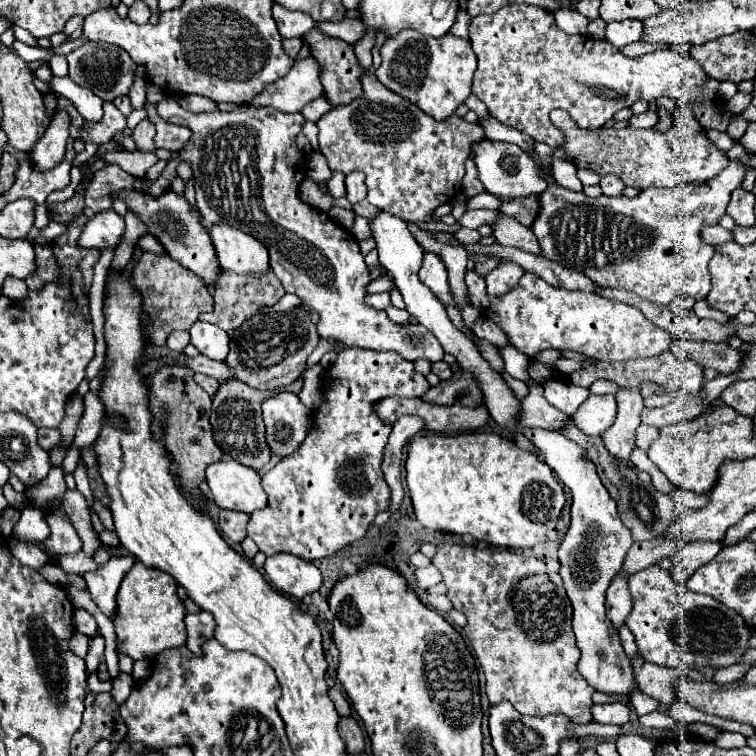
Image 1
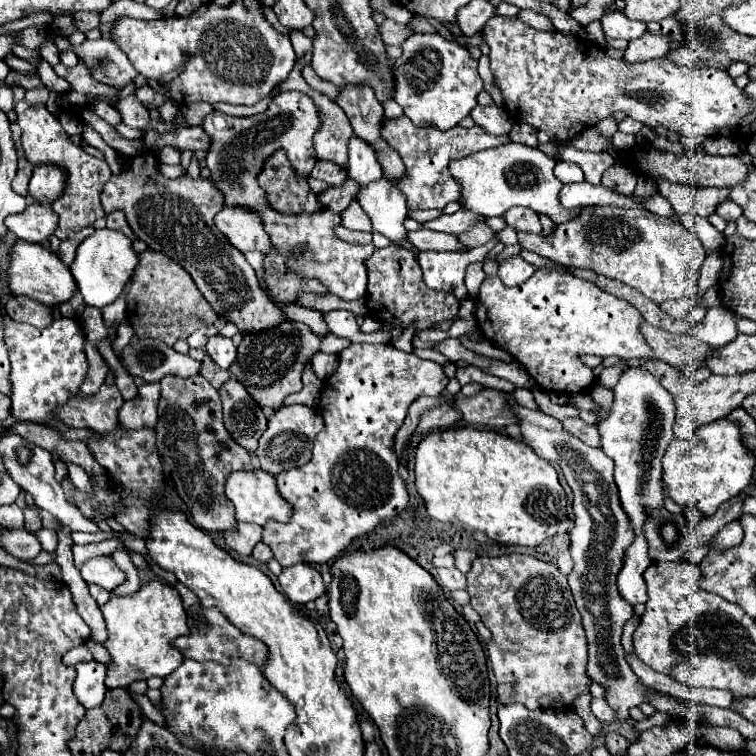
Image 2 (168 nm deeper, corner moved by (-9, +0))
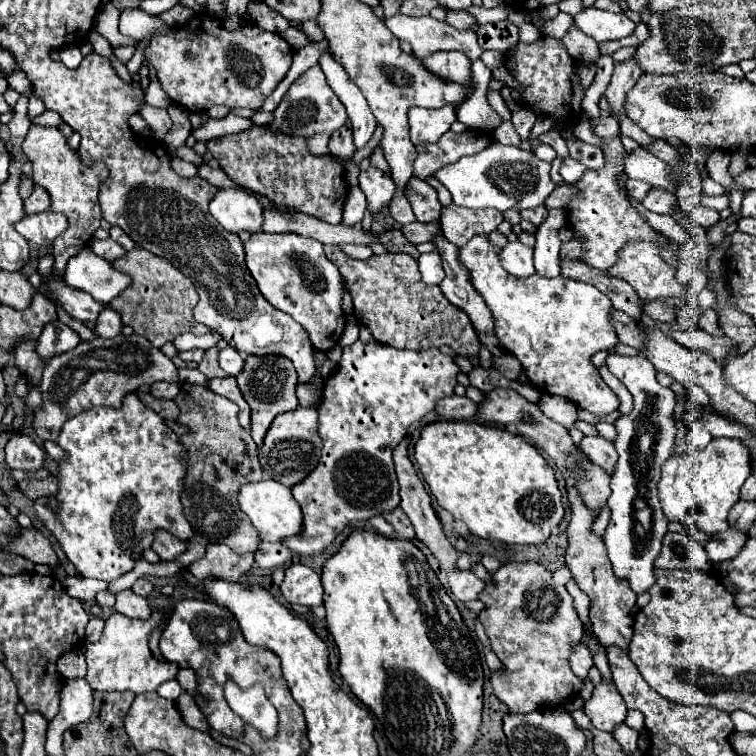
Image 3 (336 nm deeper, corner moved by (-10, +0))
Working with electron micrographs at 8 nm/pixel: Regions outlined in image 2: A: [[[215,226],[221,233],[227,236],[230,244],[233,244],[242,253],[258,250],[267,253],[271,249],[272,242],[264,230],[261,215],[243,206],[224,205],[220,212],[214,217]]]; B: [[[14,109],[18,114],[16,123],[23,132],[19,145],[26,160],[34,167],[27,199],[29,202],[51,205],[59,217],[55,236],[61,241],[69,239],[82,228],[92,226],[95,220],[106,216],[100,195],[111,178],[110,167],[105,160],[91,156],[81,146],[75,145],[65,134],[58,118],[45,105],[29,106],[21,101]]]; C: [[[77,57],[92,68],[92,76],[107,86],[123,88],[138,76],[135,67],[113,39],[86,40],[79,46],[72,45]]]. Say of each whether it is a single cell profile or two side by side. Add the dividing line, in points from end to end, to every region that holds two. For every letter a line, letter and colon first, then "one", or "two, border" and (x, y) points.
A: one
B: two, border (34, 167), (47, 163), (58, 167), (65, 175), (61, 194), (50, 204)
C: one

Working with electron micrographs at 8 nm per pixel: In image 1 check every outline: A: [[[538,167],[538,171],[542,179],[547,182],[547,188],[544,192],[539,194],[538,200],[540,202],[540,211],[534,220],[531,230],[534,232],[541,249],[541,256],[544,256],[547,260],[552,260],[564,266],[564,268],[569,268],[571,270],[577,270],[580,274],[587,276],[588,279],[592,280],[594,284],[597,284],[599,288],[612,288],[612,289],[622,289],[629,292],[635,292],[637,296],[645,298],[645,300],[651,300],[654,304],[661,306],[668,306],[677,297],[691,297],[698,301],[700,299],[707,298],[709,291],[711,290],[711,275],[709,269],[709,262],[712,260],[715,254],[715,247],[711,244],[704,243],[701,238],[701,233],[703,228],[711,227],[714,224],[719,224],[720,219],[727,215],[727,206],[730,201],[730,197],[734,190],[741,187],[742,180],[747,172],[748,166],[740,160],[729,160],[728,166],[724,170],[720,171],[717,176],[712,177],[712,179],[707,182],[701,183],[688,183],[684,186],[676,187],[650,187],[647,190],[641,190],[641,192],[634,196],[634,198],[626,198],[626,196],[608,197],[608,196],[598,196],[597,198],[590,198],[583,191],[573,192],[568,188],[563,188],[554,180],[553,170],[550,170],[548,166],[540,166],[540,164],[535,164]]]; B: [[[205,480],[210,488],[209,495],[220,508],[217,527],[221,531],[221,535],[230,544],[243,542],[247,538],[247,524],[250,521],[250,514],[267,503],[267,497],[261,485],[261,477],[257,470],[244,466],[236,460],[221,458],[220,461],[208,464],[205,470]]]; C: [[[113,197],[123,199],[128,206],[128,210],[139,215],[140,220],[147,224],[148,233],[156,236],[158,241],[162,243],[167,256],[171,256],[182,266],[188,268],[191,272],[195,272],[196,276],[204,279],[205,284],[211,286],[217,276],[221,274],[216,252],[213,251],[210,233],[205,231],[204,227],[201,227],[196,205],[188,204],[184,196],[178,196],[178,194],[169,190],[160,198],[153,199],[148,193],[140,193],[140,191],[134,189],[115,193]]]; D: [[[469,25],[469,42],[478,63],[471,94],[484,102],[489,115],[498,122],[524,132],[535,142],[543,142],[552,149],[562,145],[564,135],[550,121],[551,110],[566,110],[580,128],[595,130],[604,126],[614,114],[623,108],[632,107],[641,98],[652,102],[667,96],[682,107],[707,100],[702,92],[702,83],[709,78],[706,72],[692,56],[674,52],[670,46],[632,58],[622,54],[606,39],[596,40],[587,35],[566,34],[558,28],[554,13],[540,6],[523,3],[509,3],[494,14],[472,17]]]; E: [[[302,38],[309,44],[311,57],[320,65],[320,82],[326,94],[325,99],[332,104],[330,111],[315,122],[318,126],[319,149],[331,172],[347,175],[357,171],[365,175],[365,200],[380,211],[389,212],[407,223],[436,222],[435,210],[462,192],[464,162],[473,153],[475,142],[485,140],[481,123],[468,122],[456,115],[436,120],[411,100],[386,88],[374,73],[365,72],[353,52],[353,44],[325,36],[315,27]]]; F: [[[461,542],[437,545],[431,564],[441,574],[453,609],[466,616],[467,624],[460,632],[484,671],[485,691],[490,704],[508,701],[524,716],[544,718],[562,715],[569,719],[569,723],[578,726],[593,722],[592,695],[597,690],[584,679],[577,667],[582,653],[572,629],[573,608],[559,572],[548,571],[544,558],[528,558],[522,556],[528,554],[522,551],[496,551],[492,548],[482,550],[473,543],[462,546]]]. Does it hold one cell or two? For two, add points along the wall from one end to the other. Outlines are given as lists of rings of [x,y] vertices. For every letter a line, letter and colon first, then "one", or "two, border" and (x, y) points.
A: one
B: two, border (220, 509), (245, 511), (249, 515)
C: one
D: one
E: two, border (364, 70), (359, 77), (360, 94), (347, 103), (332, 105)
F: one

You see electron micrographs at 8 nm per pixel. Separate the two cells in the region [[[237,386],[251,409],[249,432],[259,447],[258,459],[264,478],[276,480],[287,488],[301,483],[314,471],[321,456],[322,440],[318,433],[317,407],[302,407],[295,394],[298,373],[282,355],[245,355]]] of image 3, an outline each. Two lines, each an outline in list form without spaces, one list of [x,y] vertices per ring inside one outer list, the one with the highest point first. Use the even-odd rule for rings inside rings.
[[[245,355],[242,371],[236,375],[237,386],[244,395],[244,400],[251,409],[251,426],[249,432],[258,447],[263,441],[274,418],[281,413],[289,412],[299,406],[295,394],[298,385],[298,373],[291,361],[282,355]]]
[[[298,406],[294,410],[284,412],[274,418],[270,429],[266,432],[263,446],[259,447],[258,459],[262,465],[264,478],[276,480],[287,488],[301,483],[314,471],[321,456],[322,440],[318,433],[319,414],[317,407]]]

